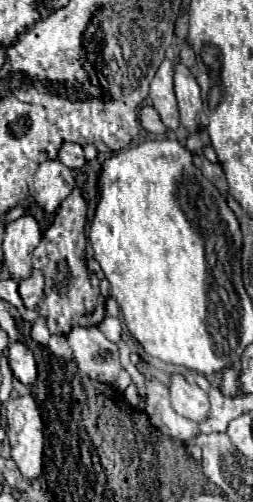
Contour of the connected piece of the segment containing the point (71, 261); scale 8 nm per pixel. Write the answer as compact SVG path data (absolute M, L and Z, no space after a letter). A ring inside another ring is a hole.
M75 188L59 206L53 224L43 234L41 244L33 250L33 268L39 268L45 276L45 310L41 316L47 320L47 328L55 336L67 336L73 326L99 326L105 318L105 298L91 286L87 268L81 262L87 236L87 204L81 190Z

